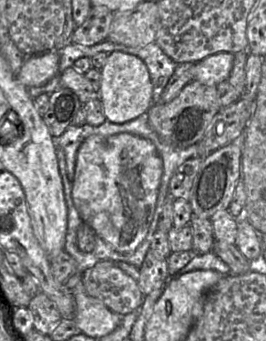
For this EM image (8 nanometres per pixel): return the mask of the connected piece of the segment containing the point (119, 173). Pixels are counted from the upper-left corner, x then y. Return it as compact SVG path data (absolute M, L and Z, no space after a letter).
M130 133L89 136L77 151L72 182L74 205L83 222L119 253L131 253L145 239L153 220L162 160L148 139Z

